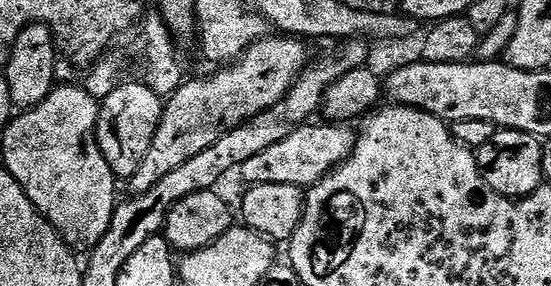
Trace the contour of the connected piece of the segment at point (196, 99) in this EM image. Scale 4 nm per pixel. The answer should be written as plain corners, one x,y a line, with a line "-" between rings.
265,36
241,54
235,62
225,65
217,74
209,78
185,81
182,86
165,101
162,120
154,140
150,140
150,152
142,156
138,172
130,179
131,193
150,192
162,176
182,168
186,160
194,160
198,152
206,152
210,144
218,144
226,132
248,122
254,116
274,108
278,100
290,92
293,84
300,79
305,66
309,65
308,50
303,41
295,36

